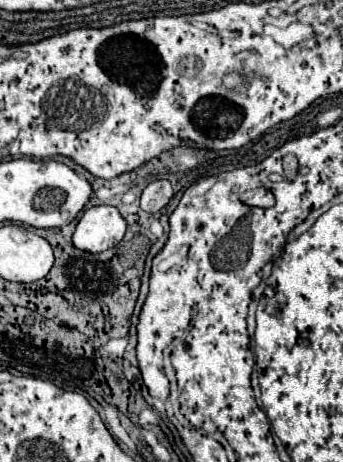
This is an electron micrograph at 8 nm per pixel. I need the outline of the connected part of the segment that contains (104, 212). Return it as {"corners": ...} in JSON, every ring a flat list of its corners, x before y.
{"corners":[[93,206,83,212,71,240,77,250,99,254,119,244,125,230,127,224,117,208]]}

